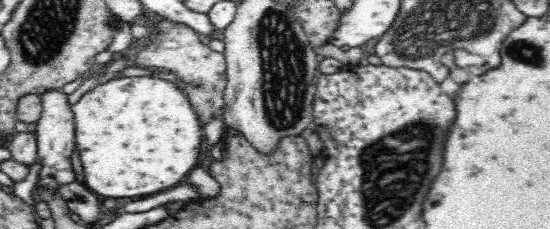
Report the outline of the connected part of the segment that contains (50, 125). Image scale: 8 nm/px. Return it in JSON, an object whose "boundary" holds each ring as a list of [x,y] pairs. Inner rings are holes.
{"boundary":[[[50,89],[40,95],[42,101],[42,114],[34,123],[33,129],[36,133],[36,147],[38,147],[37,161],[41,161],[42,170],[38,175],[38,182],[32,192],[35,204],[42,201],[40,190],[50,190],[60,193],[60,186],[66,186],[76,182],[74,170],[72,168],[72,152],[76,148],[75,142],[75,122],[68,95],[62,89]]]}

